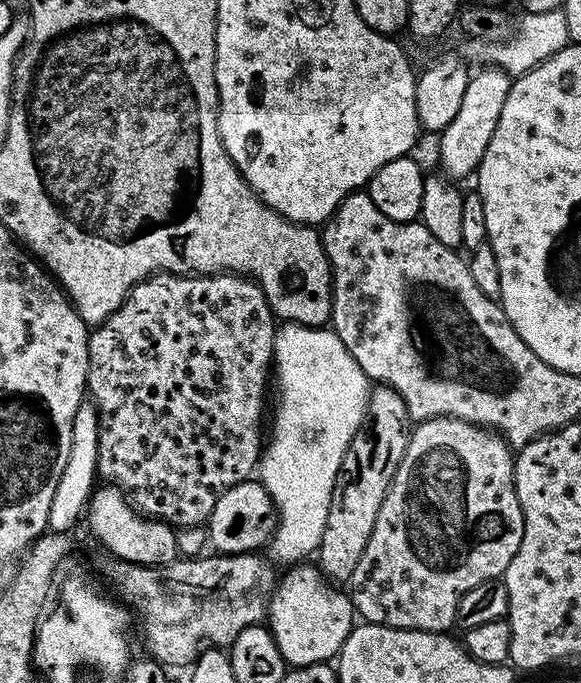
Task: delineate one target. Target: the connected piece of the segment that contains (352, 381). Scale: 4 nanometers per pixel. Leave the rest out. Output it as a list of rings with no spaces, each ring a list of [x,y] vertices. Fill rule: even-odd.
[[[291,322],[281,323],[276,330],[274,384],[275,380],[280,387],[280,401],[276,404],[272,437],[269,440],[267,437],[262,448],[258,480],[269,492],[276,507],[276,531],[266,545],[267,555],[277,565],[295,566],[307,561],[308,555],[311,552],[313,555],[322,542],[322,530],[326,530],[326,514],[330,514],[330,498],[334,494],[342,458],[354,434],[362,426],[368,409],[370,381],[362,366],[354,362],[350,350],[342,346],[342,338],[338,338],[331,327],[308,328]]]

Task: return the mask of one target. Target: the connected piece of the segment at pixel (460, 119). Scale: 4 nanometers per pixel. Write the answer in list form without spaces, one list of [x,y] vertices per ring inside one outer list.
[[[484,66],[481,72],[473,71],[468,78],[466,95],[458,114],[454,114],[450,126],[439,133],[440,164],[443,175],[453,182],[460,182],[463,176],[471,177],[486,154],[490,138],[494,138],[494,126],[498,126],[498,114],[502,114],[502,105],[506,103],[506,94],[510,90],[513,77],[495,66]]]

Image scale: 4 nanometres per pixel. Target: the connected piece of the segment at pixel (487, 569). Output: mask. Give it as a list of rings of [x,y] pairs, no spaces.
[[[453,416],[419,421],[411,429],[406,454],[382,510],[378,510],[374,534],[370,534],[350,581],[355,615],[361,621],[391,628],[448,632],[456,624],[462,594],[482,586],[482,582],[503,577],[506,566],[518,554],[518,546],[522,546],[523,529],[522,506],[514,486],[514,452],[508,441],[490,428]]]

